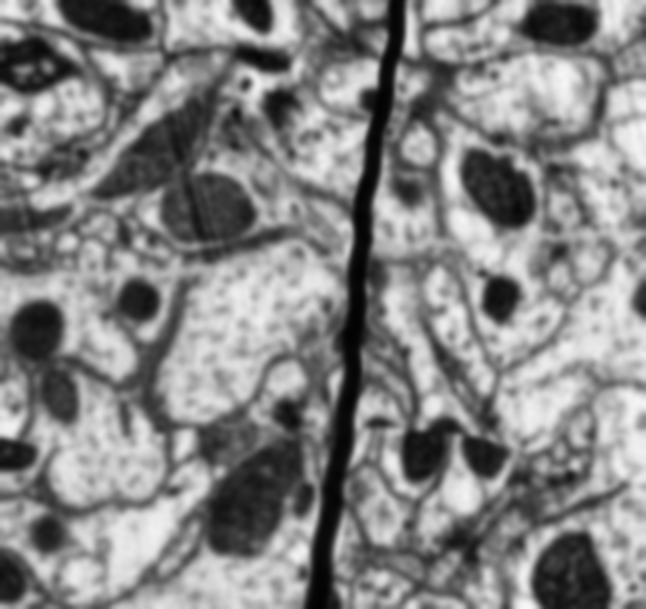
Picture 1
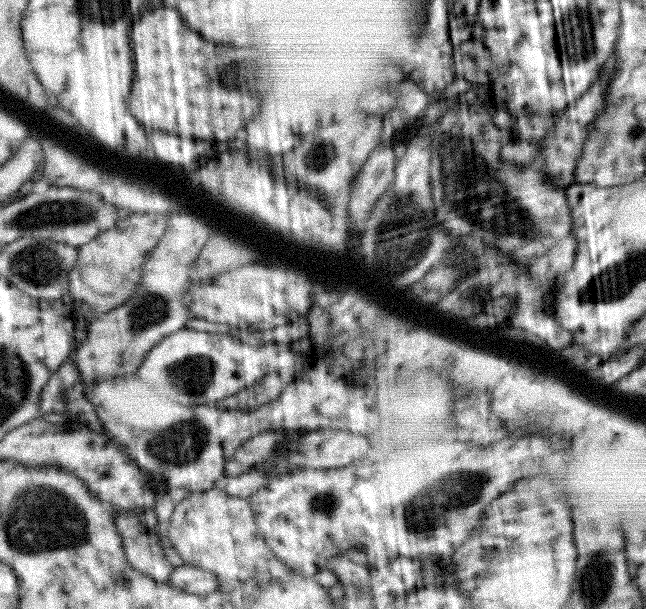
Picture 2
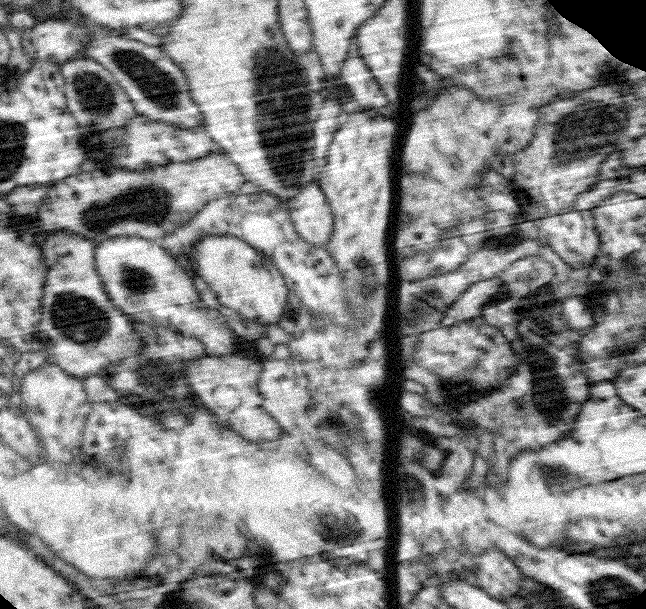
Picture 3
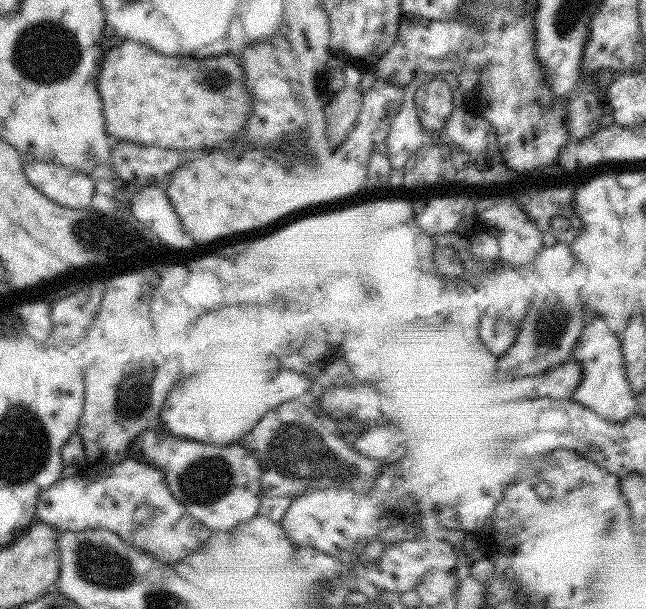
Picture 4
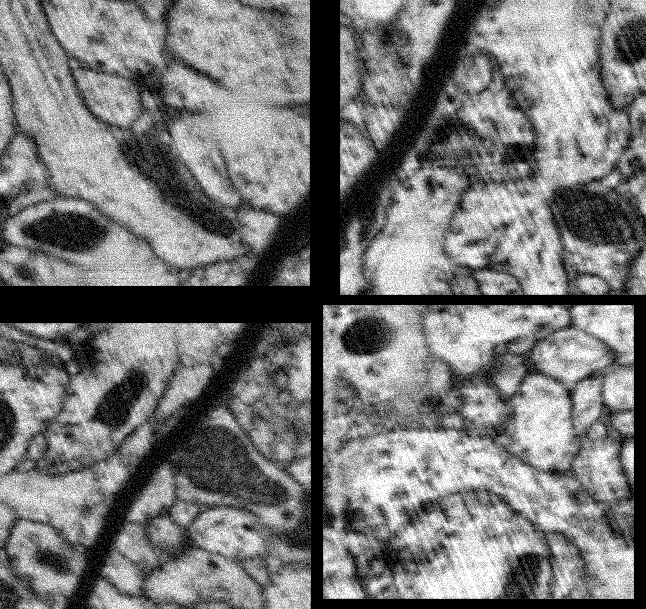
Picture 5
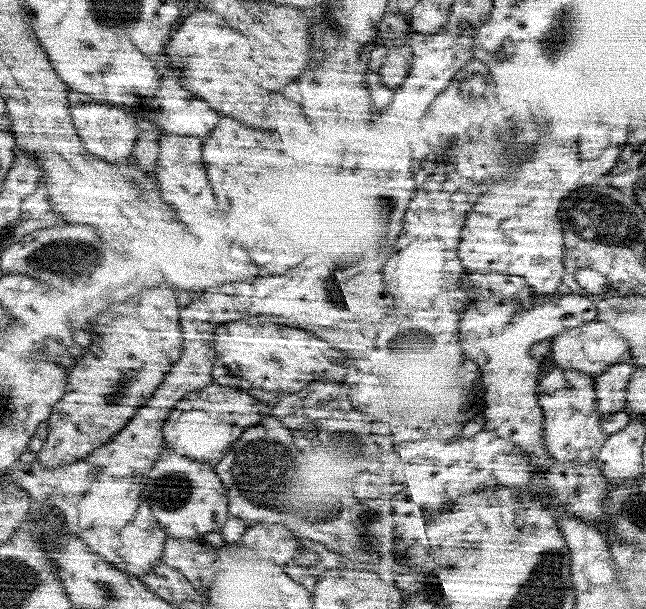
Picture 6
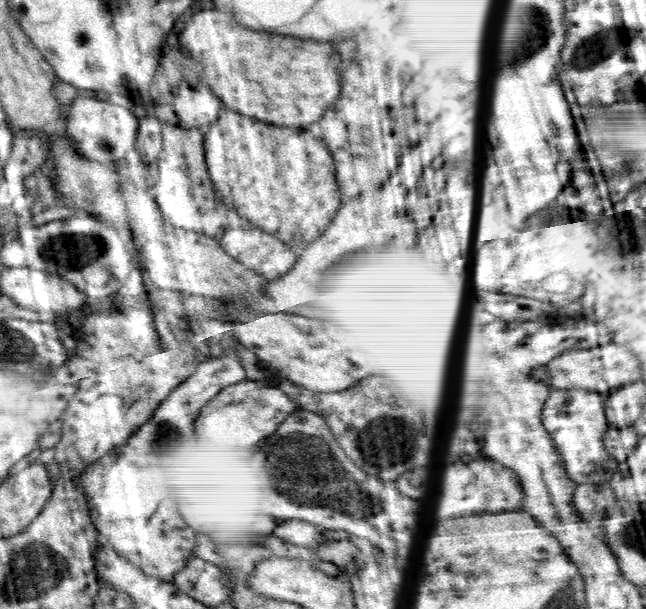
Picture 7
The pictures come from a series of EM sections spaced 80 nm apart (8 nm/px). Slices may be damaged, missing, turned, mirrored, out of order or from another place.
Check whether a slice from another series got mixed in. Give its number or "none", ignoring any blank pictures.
none

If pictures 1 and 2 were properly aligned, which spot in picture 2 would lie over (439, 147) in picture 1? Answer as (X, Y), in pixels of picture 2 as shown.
(481, 455)

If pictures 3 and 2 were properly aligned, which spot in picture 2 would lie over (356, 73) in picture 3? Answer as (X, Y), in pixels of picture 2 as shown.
(159, 140)

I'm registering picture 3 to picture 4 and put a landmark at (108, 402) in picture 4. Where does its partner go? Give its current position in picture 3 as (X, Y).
(79, 199)

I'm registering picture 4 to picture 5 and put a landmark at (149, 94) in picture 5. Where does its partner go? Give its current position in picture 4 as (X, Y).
(99, 171)

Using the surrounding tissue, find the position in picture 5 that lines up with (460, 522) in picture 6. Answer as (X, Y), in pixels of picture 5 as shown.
(431, 524)

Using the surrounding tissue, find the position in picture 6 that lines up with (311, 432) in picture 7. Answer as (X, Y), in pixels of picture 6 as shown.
(272, 437)

